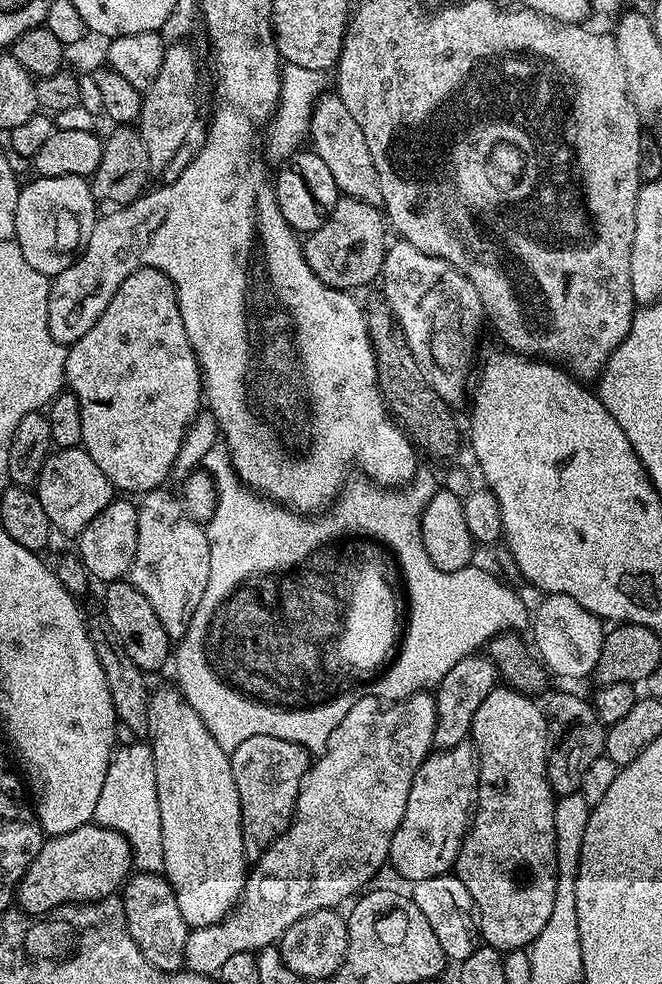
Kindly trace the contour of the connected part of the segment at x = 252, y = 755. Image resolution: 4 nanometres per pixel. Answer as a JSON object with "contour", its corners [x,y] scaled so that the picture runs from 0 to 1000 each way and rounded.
{"contour":[[[384,746],[349,764],[347,771],[366,827],[369,871],[385,876],[435,842],[453,796],[468,779],[468,765],[455,756],[408,750],[408,746]]]}

